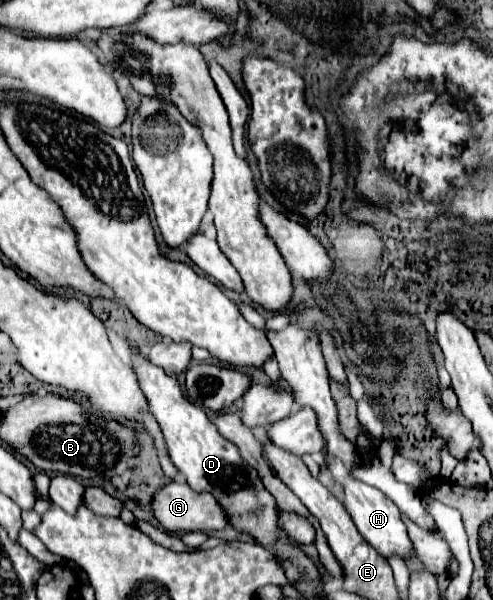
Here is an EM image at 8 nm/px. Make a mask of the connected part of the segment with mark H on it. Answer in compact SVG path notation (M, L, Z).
M329 458L325 468L331 472L331 476L335 478L337 484L343 486L343 494L345 494L345 500L343 500L343 506L347 508L347 512L351 514L359 534L383 556L383 558L389 558L391 554L399 554L401 558L409 556L411 550L413 550L413 544L407 536L407 530L405 530L405 524L401 522L399 518L399 508L377 488L373 486L367 486L363 484L361 480L353 478L351 476L351 470L345 468L345 464L337 458Z

